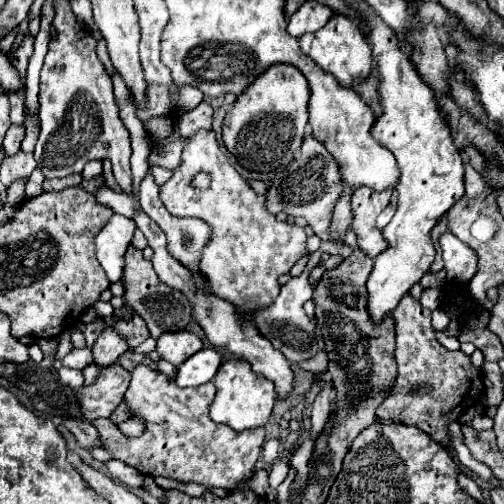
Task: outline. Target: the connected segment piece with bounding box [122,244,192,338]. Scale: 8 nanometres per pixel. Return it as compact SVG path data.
M132 244L128 246L128 250L124 254L122 282L124 282L124 288L126 288L124 296L122 296L124 302L134 310L134 314L138 314L146 322L146 326L148 326L148 330L154 338L158 338L162 332L178 332L178 330L186 328L186 324L190 322L192 306L190 306L188 298L180 290L174 290L168 284L164 284L156 276L154 268L152 268L152 262L146 260L142 256L142 252L136 250Z

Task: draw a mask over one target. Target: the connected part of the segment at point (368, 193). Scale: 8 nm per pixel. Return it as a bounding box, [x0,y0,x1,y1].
[352,186,392,258]

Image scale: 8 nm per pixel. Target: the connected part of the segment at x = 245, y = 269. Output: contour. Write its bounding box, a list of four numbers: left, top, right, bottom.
[160,130,306,316]

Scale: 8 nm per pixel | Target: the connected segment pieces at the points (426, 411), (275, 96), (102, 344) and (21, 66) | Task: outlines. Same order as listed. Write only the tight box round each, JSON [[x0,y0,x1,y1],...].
[[376,294,484,448],[222,64,310,172],[92,328,128,368],[12,36,34,76]]

